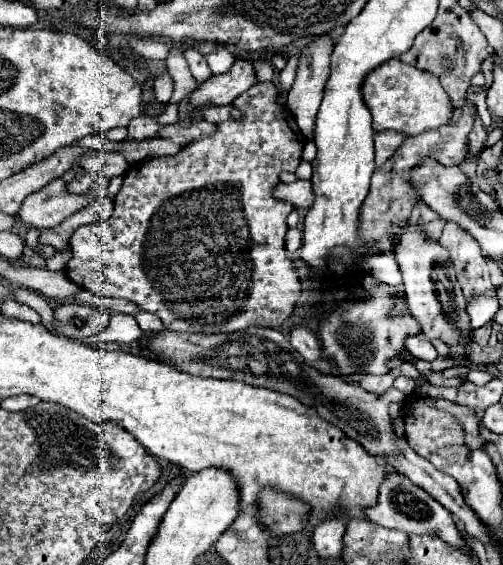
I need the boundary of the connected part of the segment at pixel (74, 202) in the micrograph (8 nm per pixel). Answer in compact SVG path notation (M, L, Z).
M56 178L50 184L46 184L40 192L34 192L32 196L28 196L18 214L24 226L28 228L54 228L64 218L84 208L90 200L106 196L106 186L108 186L108 180L98 184L96 196L90 196L90 194L72 196L66 192L66 182L62 178Z

